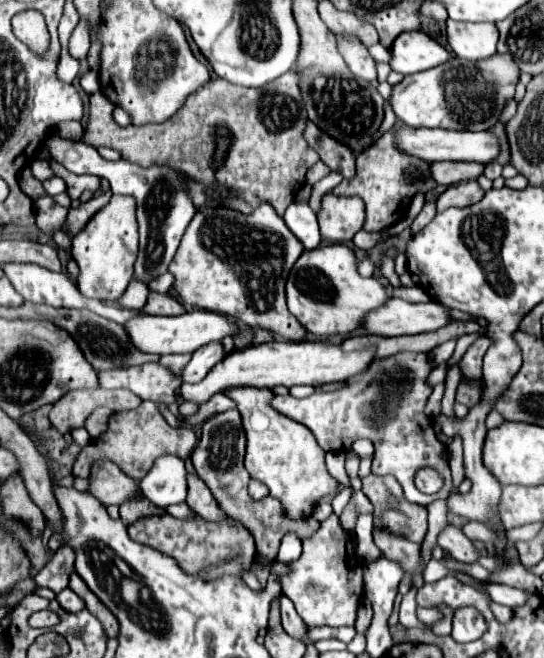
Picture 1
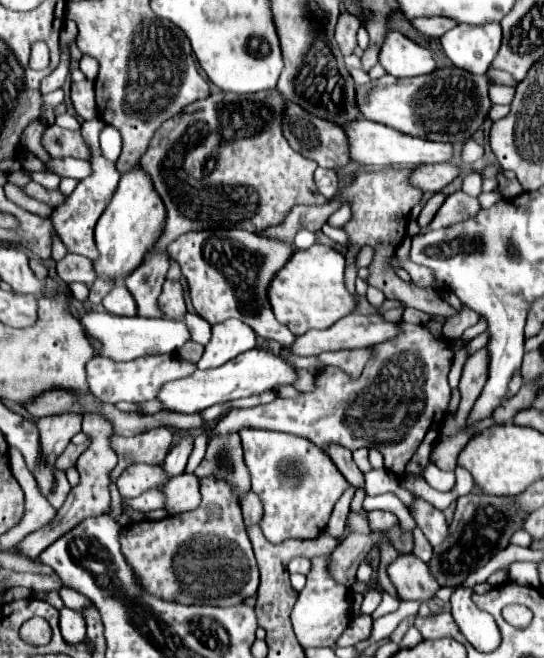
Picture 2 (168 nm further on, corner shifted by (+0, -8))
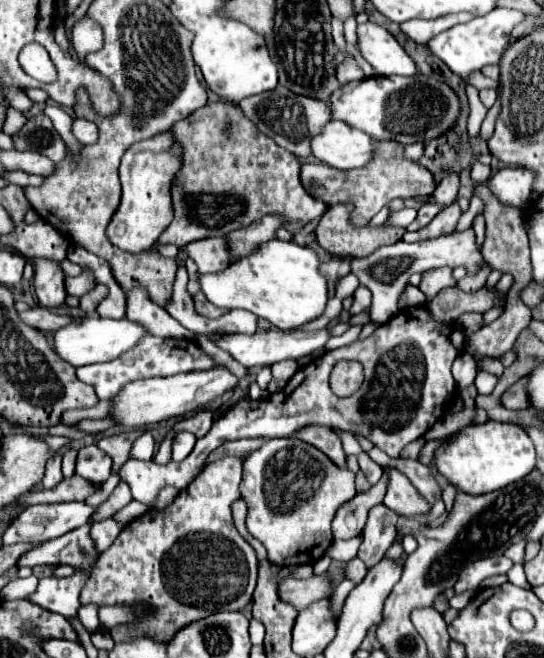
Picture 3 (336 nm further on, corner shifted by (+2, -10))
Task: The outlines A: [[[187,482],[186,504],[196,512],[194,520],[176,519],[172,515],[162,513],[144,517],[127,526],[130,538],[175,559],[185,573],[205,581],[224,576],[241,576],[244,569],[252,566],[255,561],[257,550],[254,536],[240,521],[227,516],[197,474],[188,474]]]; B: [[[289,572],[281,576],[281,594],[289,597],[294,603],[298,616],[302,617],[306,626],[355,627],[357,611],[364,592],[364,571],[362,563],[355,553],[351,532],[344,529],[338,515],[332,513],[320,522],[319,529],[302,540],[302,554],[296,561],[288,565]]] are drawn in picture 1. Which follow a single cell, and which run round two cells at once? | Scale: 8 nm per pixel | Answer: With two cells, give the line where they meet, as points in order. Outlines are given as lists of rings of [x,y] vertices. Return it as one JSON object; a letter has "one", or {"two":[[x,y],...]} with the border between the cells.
{"A":{"two":[[197,516],[211,521],[218,521],[226,516]]},"B":"one"}

